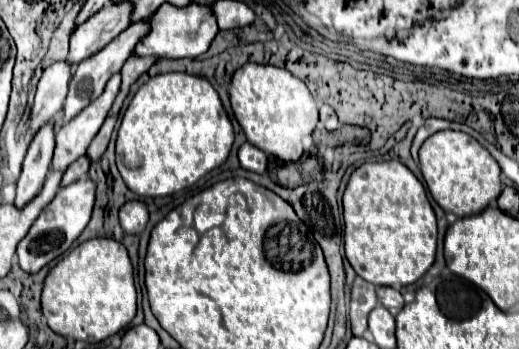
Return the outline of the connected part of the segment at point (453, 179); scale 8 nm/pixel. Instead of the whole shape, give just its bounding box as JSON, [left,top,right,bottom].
[420,130,502,216]

